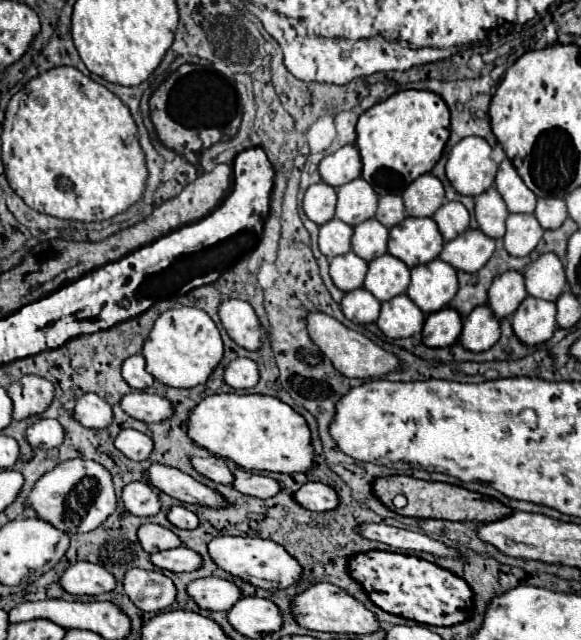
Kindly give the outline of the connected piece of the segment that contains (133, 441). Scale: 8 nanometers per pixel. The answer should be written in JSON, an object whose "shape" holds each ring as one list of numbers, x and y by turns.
{"shape":[[133,428,121,432,117,436,115,444,131,460,147,460,149,454,153,452,153,440,151,440,151,436,139,432,139,430,133,430]]}

